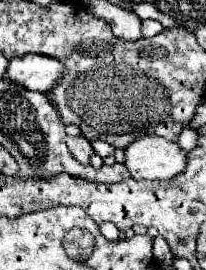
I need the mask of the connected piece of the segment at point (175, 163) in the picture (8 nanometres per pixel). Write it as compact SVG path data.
M142 136L126 148L126 168L134 180L170 180L182 174L188 152L162 136Z

